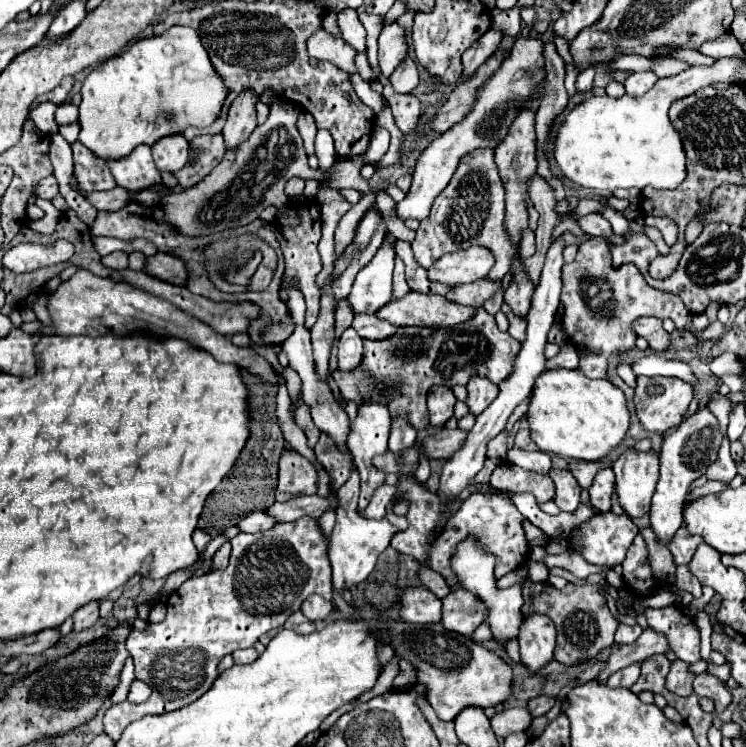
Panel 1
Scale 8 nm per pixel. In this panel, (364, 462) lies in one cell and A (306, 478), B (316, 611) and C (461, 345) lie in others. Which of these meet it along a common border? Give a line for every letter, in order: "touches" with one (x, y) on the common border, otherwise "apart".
A: apart
B: apart
C: touches (380, 404)

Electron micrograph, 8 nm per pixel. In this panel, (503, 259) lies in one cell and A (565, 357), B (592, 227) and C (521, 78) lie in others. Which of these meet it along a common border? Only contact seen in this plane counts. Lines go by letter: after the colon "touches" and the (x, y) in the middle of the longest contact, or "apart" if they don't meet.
A: apart
B: apart
C: touches (463, 156)

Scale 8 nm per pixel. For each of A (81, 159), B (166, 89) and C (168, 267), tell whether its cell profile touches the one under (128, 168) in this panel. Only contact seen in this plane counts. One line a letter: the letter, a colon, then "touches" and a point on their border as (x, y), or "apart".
A: touches (111, 172)
B: touches (130, 153)
C: apart

